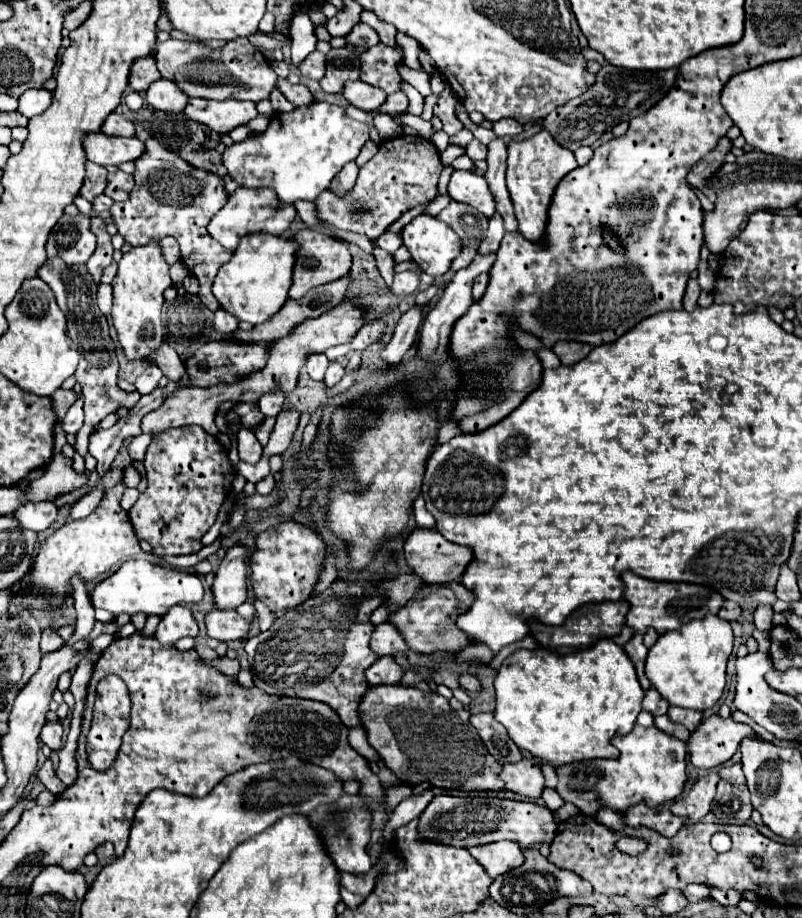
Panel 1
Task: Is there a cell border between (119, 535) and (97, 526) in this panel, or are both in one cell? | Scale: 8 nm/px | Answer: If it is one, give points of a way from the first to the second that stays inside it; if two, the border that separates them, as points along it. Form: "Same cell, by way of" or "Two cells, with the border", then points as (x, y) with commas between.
Same cell, by way of (120, 533)

